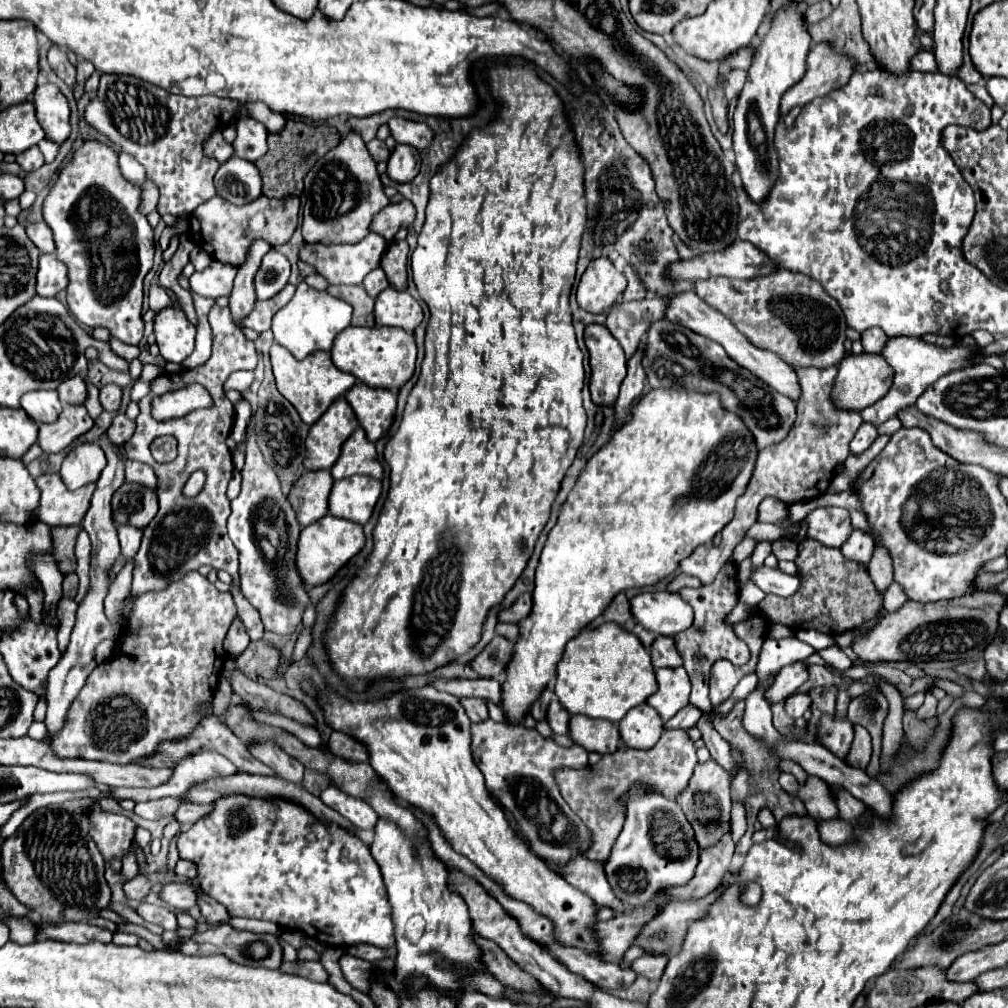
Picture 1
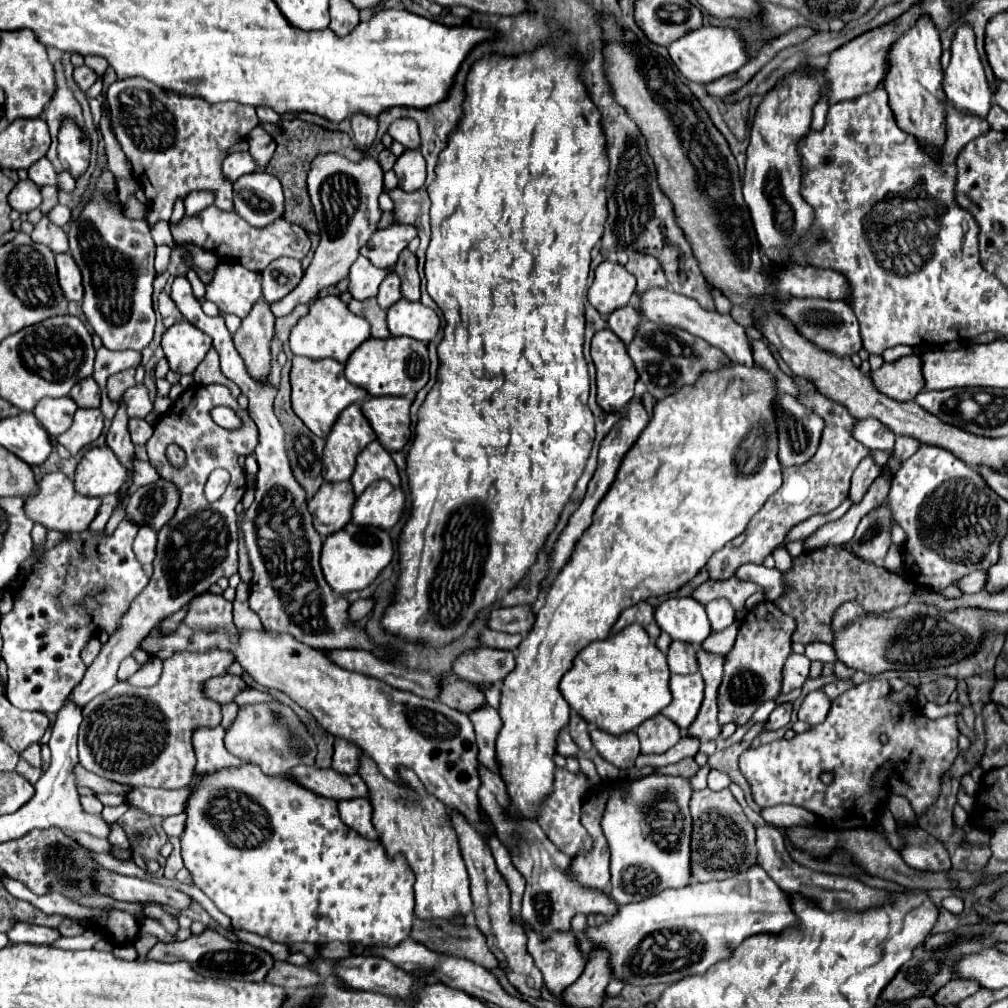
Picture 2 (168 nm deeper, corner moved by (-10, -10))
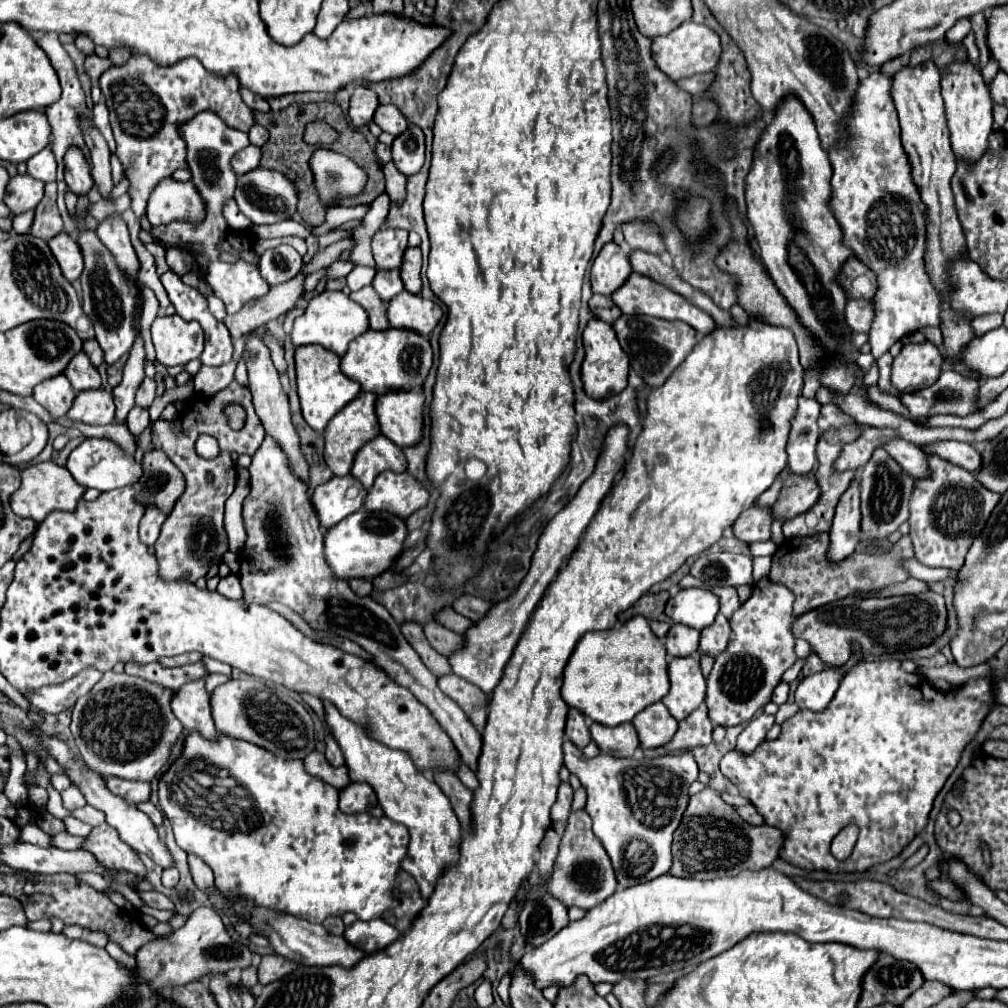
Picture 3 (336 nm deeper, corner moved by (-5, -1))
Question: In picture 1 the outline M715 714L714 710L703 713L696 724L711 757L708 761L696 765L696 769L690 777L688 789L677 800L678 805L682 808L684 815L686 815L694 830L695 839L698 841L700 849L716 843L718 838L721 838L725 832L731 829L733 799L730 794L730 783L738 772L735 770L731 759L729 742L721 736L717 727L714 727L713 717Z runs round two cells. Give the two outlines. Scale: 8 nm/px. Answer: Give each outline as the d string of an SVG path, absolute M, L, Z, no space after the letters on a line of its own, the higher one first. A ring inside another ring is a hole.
M707 711L703 713L698 719L696 727L700 730L701 738L706 744L707 750L709 750L711 757L720 764L723 768L726 768L728 773L732 773L734 778L737 774L737 770L733 765L733 760L730 754L730 745L719 733L717 727L714 727L713 717L715 711Z
M710 757L708 761L696 765L696 769L690 777L688 789L677 800L694 830L695 839L698 841L700 849L716 843L718 838L731 829L733 799L730 794L730 783L732 780L732 773L728 773L726 768L720 766L714 758Z

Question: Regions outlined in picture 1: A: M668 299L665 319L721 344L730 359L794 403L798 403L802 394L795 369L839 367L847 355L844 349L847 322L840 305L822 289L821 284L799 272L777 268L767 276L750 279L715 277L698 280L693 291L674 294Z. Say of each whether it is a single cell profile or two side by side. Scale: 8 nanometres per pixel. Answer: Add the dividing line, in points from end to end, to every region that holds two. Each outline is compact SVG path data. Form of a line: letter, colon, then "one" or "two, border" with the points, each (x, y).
A: two, border (694, 289), (707, 304), (721, 312), (748, 340), (759, 348), (769, 349), (794, 369)

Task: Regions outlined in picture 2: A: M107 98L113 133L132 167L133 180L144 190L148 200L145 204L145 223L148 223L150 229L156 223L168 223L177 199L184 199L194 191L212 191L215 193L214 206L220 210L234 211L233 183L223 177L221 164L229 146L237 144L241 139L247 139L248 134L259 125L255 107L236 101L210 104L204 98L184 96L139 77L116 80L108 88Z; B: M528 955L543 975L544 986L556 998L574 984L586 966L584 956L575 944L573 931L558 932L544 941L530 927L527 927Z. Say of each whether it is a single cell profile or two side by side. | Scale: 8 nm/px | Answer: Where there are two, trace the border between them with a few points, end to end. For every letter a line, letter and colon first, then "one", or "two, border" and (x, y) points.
A: one
B: one

